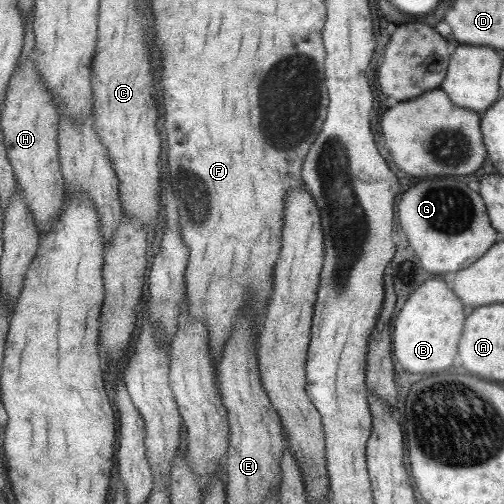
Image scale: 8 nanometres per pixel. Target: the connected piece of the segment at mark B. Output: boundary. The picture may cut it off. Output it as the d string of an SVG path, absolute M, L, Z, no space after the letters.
M441 280L423 282L407 298L405 306L399 310L393 322L391 334L393 356L407 372L413 374L449 368L457 354L457 342L463 330L463 320L465 320L463 304Z

